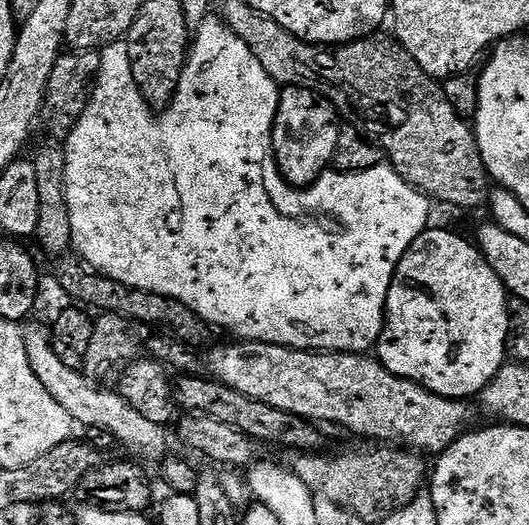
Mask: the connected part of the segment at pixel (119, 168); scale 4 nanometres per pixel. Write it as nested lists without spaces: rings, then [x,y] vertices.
[[[208,16],[196,27],[181,80],[173,100],[159,115],[155,115],[141,96],[133,80],[126,41],[108,42],[99,56],[99,72],[93,79],[87,107],[82,116],[74,119],[71,133],[66,135],[65,196],[69,204],[71,244],[74,253],[84,258],[106,278],[117,280],[132,290],[144,290],[161,296],[169,296],[185,308],[189,308],[212,328],[220,326],[245,342],[268,342],[278,346],[291,346],[294,350],[317,350],[336,354],[362,354],[378,343],[383,331],[383,316],[387,313],[387,293],[395,275],[397,264],[405,252],[428,229],[431,206],[427,195],[409,185],[395,171],[394,166],[384,164],[361,172],[344,174],[325,172],[309,187],[296,188],[287,185],[276,164],[272,148],[272,126],[276,120],[280,86],[269,76],[252,49],[236,35],[220,17]]]

